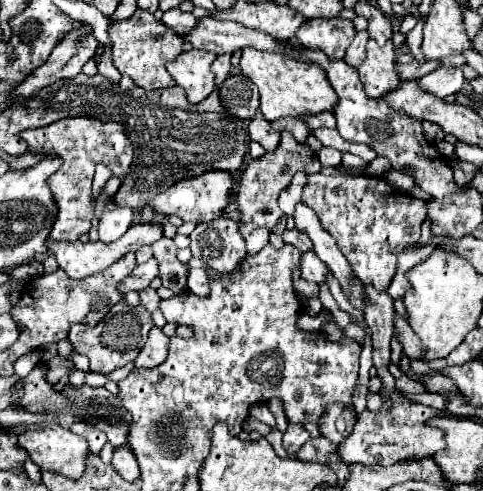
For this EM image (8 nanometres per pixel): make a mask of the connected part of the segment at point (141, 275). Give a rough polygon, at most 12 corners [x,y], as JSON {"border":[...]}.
{"border":[[157,261],[137,265],[123,279],[119,293],[143,291],[159,275]]}

